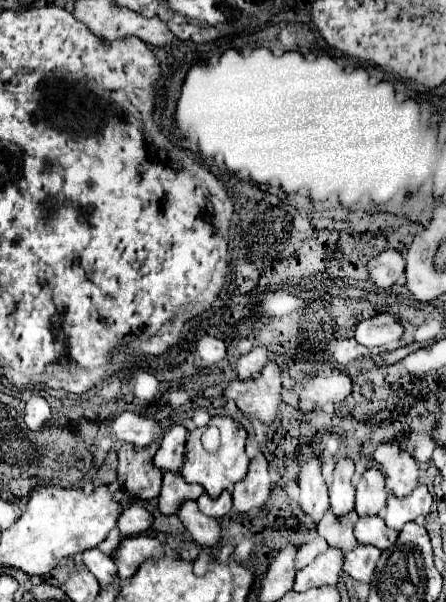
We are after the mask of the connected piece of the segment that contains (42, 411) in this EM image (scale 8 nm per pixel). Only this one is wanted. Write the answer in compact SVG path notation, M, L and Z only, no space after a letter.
M33 394L23 410L25 414L25 424L29 430L41 430L43 426L47 426L51 422L51 408L47 404L45 398Z

